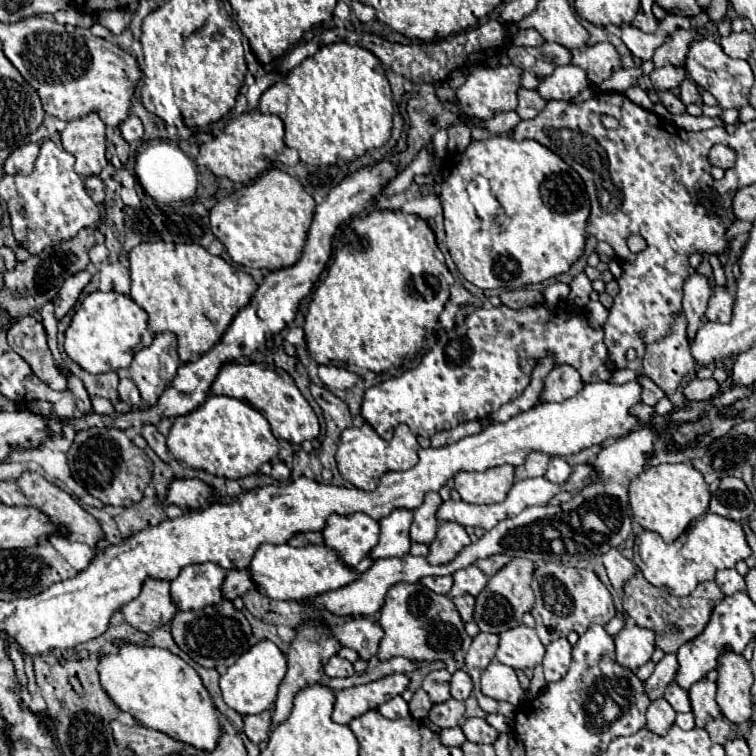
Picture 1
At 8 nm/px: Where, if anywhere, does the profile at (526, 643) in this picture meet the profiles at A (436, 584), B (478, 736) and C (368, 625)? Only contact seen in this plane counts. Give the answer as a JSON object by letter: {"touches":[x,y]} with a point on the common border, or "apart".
{"A":"apart","B":"apart","C":"apart"}

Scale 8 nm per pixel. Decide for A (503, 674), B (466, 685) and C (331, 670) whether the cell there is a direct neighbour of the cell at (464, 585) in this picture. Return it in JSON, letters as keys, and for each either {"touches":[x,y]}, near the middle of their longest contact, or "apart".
{"A":"apart","B":"apart","C":"apart"}

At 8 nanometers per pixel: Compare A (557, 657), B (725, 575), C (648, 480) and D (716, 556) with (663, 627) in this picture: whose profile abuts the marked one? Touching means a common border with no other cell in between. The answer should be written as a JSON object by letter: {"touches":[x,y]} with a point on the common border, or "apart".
{"A":"apart","B":{"touches":[719,588]},"C":"apart","D":{"touches":[667,590]}}

